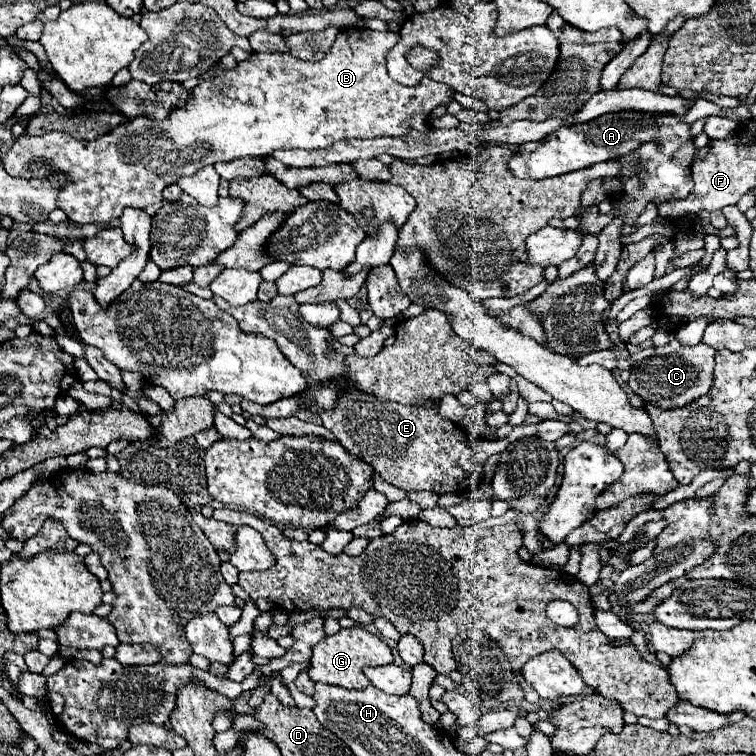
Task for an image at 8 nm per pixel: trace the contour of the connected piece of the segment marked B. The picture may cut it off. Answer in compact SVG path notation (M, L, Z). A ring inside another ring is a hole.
M349 27L345 31L339 31L331 49L327 51L327 55L321 59L321 61L301 61L289 53L251 53L249 59L237 63L237 69L233 71L227 71L211 81L203 81L199 83L197 87L189 89L189 105L185 105L185 109L173 109L173 113L169 113L169 117L161 119L161 121L151 121L149 117L135 117L135 119L129 119L127 123L121 123L117 127L113 127L109 133L93 139L93 141L75 141L70 135L65 133L45 133L41 137L31 137L31 135L21 135L9 149L9 153L5 155L3 159L3 167L9 171L11 177L21 177L21 179L31 179L31 177L37 177L37 179L43 179L45 175L53 173L53 171L63 171L69 175L69 181L65 185L65 189L61 189L59 193L59 199L57 199L57 205L67 213L67 217L75 223L105 223L109 219L115 219L115 217L121 217L121 211L125 209L125 205L133 205L133 207L145 207L145 205L153 205L157 201L161 201L161 191L165 189L165 185L171 185L177 181L177 177L183 177L183 175L191 175L191 173L197 173L199 169L207 167L207 165L215 165L217 161L233 161L233 159L241 159L241 157L265 157L269 153L273 153L275 149L325 149L329 145L335 145L337 141L341 139L375 139L375 137L403 137L405 133L409 131L421 131L421 129L431 129L429 123L425 121L425 117L429 117L429 113L437 107L437 105L447 105L449 101L455 99L455 91L441 85L441 83L435 83L435 81L429 81L425 79L423 85L415 85L415 87L405 87L397 81L393 81L389 75L387 75L387 69L385 69L385 55L387 51L399 41L399 33L393 33L393 31L385 31L385 33L379 33L379 31L371 31L371 29L355 29L355 27ZM41 157L43 159L49 159L53 163L51 169L45 171L45 165L41 163ZM33 163L31 167L31 173L27 173L27 165Z

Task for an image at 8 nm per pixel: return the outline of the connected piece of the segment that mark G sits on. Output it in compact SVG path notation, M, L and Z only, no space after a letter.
M357 625L351 629L341 629L339 633L321 639L313 647L309 677L313 681L339 685L345 689L365 689L369 685L369 679L363 675L363 667L367 667L367 665L389 665L389 663L393 663L391 649L379 639L379 635Z

